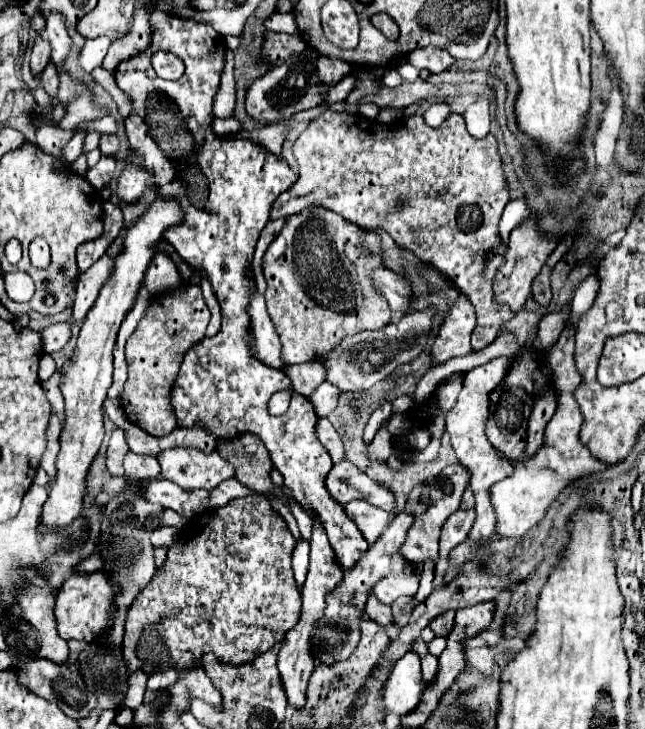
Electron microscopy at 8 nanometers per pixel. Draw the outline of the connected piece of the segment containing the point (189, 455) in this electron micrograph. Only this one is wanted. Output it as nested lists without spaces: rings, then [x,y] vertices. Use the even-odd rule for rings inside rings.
[[[172,448],[158,456],[162,466],[162,478],[172,480],[184,490],[204,488],[212,490],[220,482],[234,476],[234,468],[212,452],[210,456],[196,448]]]

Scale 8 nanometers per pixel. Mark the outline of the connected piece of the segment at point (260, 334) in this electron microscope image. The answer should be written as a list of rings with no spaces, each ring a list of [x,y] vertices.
[[[260,292],[250,294],[246,312],[250,316],[248,346],[250,346],[250,352],[254,354],[254,358],[258,358],[258,362],[262,362],[270,368],[284,366],[280,360],[280,340],[266,314],[264,296]]]

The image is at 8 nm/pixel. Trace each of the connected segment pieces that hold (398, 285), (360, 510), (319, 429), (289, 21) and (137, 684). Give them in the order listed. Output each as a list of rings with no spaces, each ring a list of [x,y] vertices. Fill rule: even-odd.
[[[378,268],[372,272],[372,286],[376,294],[386,298],[386,302],[390,304],[394,312],[406,312],[408,298],[410,298],[410,286],[402,276],[394,274],[392,270]]]
[[[362,500],[348,502],[342,508],[352,518],[352,522],[358,526],[358,530],[362,532],[362,536],[366,538],[368,544],[374,544],[382,536],[382,530],[390,522],[390,514],[386,514],[384,510],[374,508]]]
[[[320,418],[318,420],[318,426],[316,426],[316,434],[318,434],[318,440],[324,442],[330,458],[334,462],[340,462],[344,460],[344,446],[342,446],[342,440],[338,436],[338,432],[334,430],[334,426],[330,424],[328,418]]]
[[[272,14],[266,20],[266,28],[286,28],[288,34],[294,34],[298,30],[292,14]]]
[[[144,672],[130,674],[128,692],[126,692],[126,698],[122,702],[122,708],[136,708],[138,704],[142,704],[146,691],[146,680],[148,680],[148,676]]]

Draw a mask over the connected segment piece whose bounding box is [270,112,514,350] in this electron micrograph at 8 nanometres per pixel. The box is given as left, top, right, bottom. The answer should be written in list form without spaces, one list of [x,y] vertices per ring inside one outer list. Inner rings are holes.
[[[324,112],[298,136],[294,142],[294,156],[300,166],[300,176],[288,192],[278,196],[272,206],[270,220],[298,214],[308,206],[320,206],[362,228],[384,228],[398,246],[414,252],[422,262],[436,266],[470,298],[478,316],[472,332],[474,350],[482,350],[494,342],[502,324],[514,318],[514,312],[508,306],[498,306],[494,302],[494,274],[498,266],[502,266],[502,256],[496,254],[490,262],[484,262],[486,254],[498,246],[498,222],[506,202],[510,200],[504,164],[498,154],[498,140],[492,134],[480,140],[472,138],[460,114],[450,114],[438,128],[430,128],[418,114],[386,126],[360,114]]]

